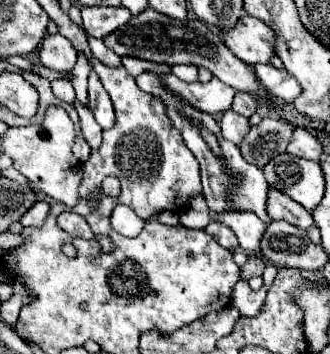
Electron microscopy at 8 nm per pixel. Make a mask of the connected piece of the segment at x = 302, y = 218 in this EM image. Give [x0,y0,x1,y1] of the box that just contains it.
[268,187,314,231]

